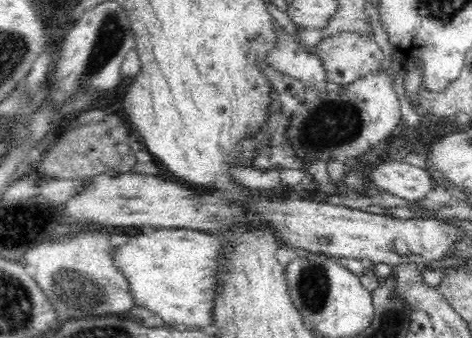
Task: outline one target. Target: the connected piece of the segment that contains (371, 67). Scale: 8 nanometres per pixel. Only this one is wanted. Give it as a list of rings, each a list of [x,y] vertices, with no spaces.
[[[371,28],[370,33],[357,33],[357,31],[341,31],[336,35],[321,39],[316,44],[316,55],[321,59],[329,82],[348,85],[357,79],[379,72],[383,62],[383,51],[377,42]]]

